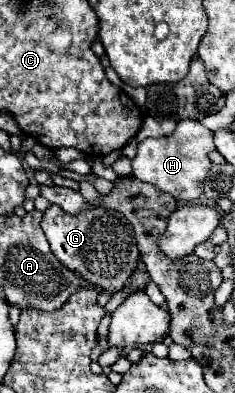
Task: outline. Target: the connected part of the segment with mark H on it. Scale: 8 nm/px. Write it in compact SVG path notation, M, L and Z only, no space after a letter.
M180 120L176 130L164 138L146 138L138 144L136 158L132 160L132 174L156 186L162 192L172 194L176 200L190 202L202 196L204 178L210 170L208 152L214 150L214 132L198 124L196 120Z

